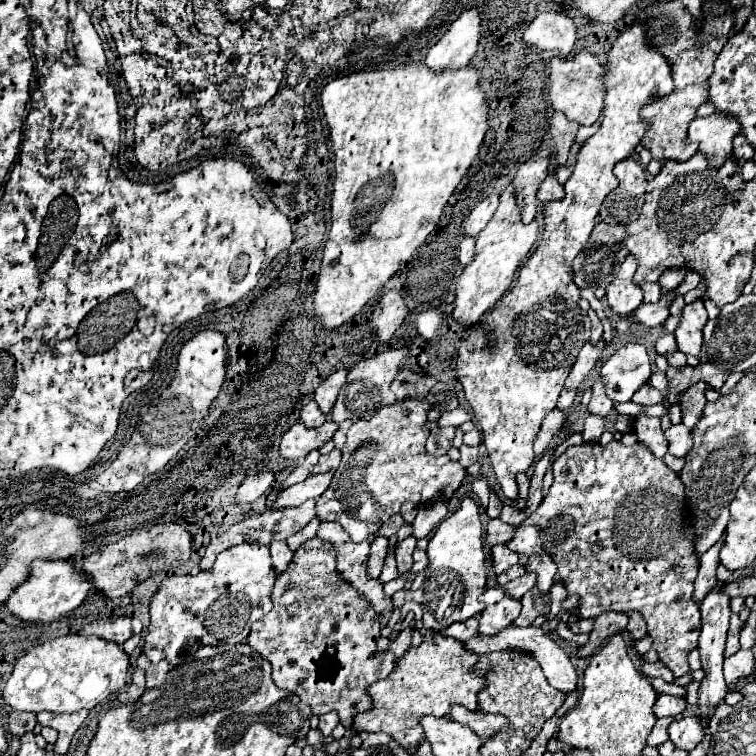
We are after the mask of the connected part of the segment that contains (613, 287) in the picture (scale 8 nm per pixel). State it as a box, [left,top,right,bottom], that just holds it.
[607,256,643,316]

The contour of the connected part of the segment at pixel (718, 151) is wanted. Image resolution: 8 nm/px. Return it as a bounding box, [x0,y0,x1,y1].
[689,114,739,168]

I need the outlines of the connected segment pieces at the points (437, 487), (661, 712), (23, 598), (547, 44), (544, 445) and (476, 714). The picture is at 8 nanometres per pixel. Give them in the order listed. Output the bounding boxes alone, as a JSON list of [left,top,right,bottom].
[[317,400,467,542],[653,696,685,718],[3,560,89,622],[523,12,577,58],[535,410,567,456],[447,704,507,740]]

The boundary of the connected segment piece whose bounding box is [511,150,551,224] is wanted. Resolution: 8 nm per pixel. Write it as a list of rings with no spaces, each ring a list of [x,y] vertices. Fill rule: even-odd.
[[[539,150],[533,158],[529,158],[525,164],[519,166],[513,186],[515,186],[515,200],[521,210],[521,222],[529,224],[535,218],[537,212],[537,188],[545,180],[549,172],[549,158],[551,150]]]

